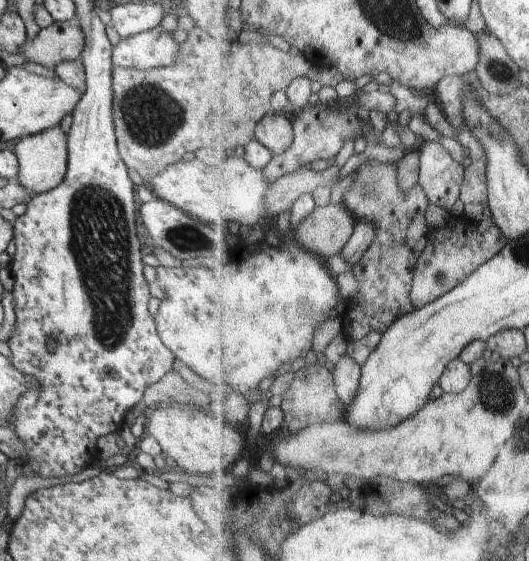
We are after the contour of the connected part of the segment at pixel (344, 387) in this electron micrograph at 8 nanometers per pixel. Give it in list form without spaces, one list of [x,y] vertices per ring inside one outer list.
[[[348,352],[342,356],[335,369],[337,388],[348,405],[358,398],[363,382],[363,364]]]

